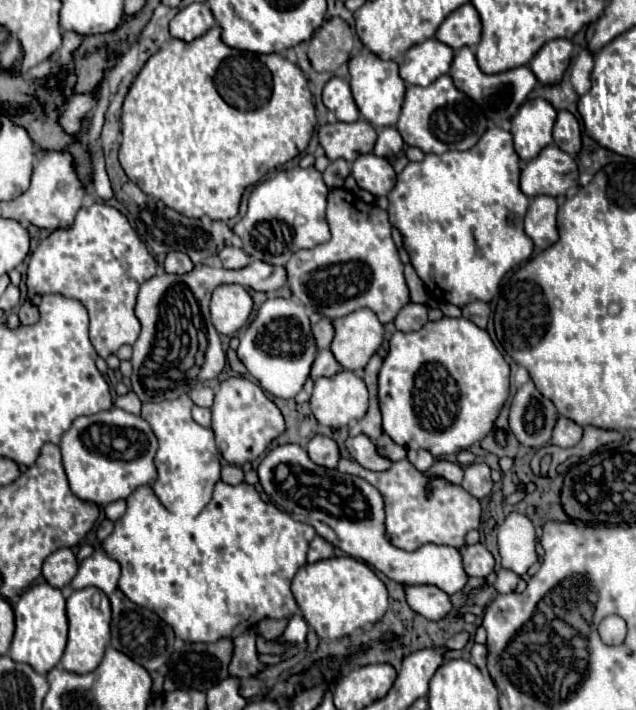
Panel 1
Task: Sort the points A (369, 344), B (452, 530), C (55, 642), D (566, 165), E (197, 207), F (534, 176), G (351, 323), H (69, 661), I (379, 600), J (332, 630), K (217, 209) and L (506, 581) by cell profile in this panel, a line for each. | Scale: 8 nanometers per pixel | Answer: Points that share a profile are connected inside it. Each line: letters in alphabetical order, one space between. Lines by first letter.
A G
B
C
D F
E K
H
I J
L

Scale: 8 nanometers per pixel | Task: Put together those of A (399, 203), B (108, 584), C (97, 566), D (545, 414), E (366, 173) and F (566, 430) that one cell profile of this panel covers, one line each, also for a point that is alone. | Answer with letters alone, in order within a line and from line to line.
A
B C
D
E
F

